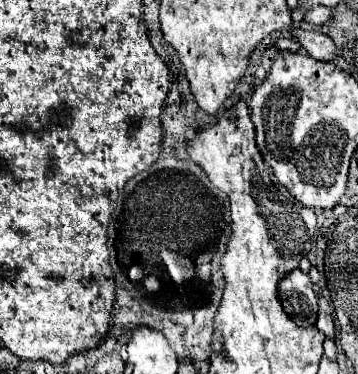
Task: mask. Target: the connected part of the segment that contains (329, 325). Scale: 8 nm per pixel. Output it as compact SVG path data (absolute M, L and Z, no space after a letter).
M318 293L318 317L316 317L316 327L322 331L326 337L334 337L334 319L330 313L330 305L322 293Z

